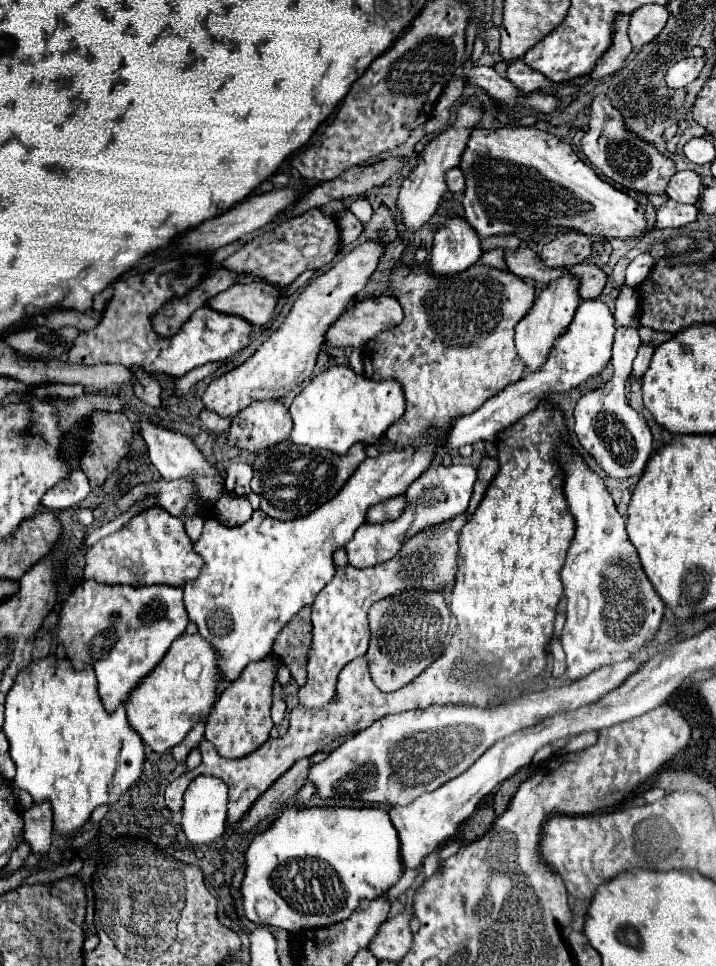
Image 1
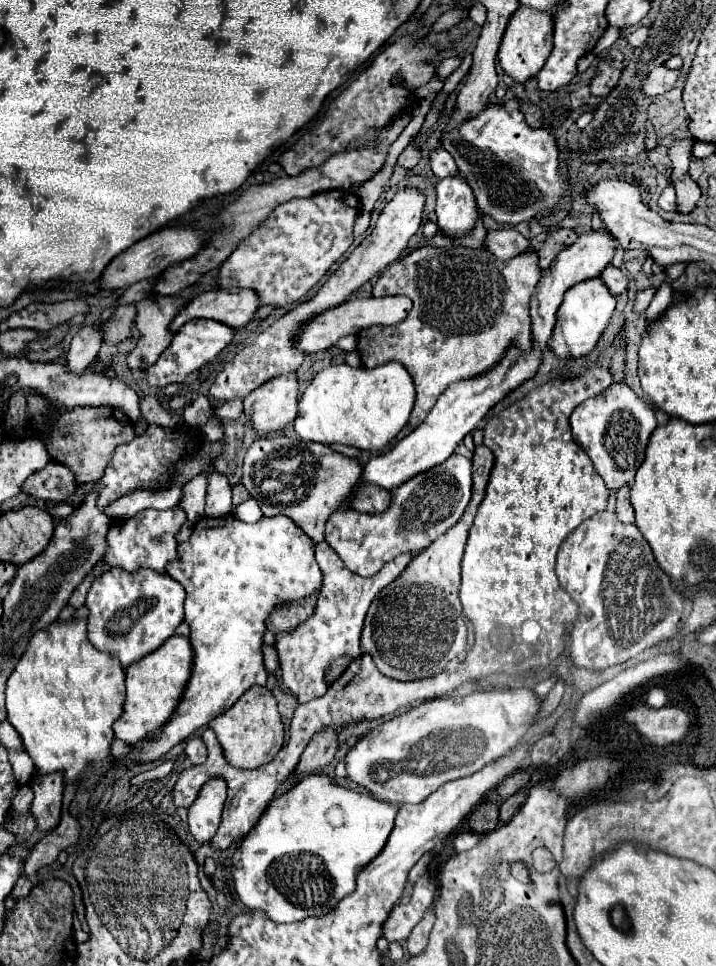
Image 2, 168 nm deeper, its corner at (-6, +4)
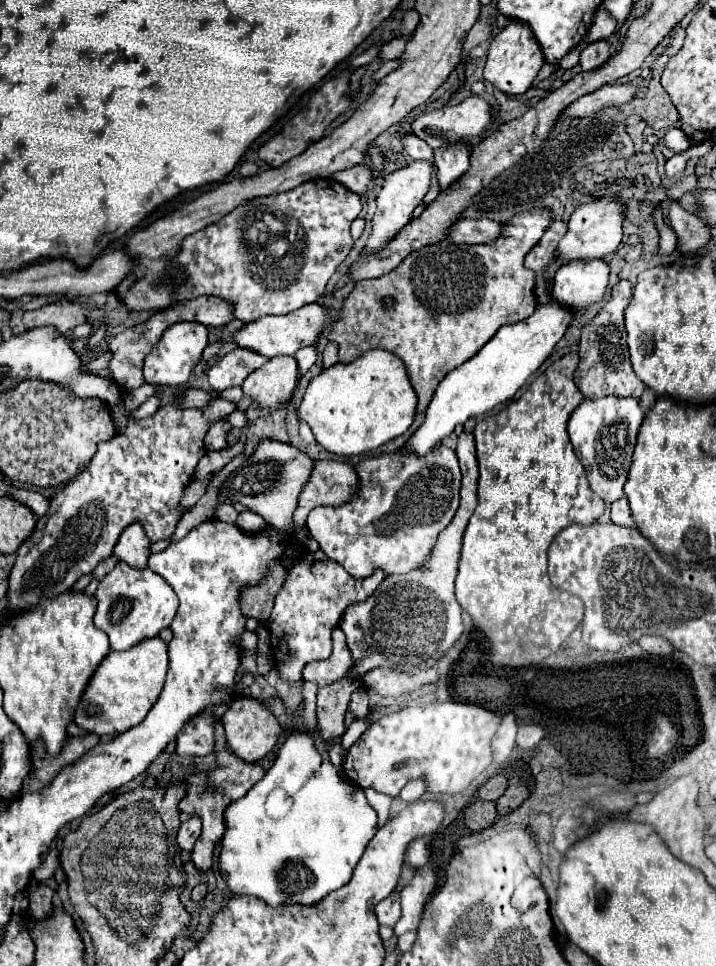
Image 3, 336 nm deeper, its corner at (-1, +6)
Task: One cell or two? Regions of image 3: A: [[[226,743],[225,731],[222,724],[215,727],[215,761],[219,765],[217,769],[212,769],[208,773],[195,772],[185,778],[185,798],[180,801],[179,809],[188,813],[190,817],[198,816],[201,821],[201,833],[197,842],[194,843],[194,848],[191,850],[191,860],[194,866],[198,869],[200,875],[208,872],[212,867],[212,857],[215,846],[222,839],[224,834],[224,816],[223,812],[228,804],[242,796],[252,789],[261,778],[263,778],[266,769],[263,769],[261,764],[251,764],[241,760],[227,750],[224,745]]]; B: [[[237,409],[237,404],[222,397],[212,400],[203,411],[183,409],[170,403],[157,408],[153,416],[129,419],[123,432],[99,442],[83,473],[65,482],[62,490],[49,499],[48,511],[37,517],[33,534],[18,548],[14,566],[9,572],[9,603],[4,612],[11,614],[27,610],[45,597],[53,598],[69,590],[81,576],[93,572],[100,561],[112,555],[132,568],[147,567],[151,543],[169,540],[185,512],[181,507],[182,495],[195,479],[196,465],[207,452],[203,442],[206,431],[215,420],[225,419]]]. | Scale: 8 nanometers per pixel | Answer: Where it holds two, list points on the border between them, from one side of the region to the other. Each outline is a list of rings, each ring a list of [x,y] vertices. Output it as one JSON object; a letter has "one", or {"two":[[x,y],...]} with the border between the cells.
{"A":"one","B":{"two":[[151,542],[145,536],[142,526],[133,521],[119,534],[112,550],[113,554]]}}

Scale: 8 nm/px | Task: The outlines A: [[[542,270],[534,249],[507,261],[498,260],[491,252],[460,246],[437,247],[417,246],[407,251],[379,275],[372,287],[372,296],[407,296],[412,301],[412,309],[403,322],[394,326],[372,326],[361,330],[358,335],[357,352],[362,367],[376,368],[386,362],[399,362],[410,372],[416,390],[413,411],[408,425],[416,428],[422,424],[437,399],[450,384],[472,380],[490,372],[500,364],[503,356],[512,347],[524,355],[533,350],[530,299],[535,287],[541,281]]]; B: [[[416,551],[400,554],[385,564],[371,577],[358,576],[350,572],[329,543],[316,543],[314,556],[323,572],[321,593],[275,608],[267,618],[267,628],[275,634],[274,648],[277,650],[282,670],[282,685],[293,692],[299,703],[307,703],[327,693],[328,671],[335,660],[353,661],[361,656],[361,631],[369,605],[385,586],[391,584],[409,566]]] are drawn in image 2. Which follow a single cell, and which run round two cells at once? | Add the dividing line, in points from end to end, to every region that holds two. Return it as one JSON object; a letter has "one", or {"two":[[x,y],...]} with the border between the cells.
{"A":"one","B":{"two":[[317,596],[313,611],[307,619],[291,632],[282,632],[276,635]]}}

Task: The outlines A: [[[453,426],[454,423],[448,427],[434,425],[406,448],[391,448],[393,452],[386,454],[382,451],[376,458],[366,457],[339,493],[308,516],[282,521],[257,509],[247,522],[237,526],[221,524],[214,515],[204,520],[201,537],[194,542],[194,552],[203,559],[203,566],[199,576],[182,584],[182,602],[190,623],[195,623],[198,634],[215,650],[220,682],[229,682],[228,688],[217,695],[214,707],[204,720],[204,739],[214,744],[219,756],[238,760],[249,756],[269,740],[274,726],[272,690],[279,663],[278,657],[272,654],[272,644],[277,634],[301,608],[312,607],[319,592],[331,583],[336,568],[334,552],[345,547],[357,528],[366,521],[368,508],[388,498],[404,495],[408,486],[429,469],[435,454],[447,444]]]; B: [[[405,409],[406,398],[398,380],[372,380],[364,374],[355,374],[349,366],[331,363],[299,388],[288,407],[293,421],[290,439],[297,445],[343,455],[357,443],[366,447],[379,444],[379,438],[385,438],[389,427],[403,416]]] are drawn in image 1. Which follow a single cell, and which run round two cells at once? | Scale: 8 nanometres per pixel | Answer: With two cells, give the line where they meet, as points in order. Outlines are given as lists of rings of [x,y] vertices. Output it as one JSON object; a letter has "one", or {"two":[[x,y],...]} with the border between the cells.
{"A":{"two":[[271,654],[262,659],[251,661],[230,685]]},"B":"one"}

